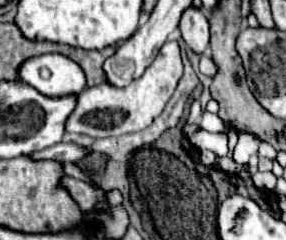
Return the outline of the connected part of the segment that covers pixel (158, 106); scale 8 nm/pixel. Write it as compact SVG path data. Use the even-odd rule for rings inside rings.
M176 39L164 43L152 65L144 71L140 79L134 79L130 85L118 89L108 83L98 87L88 87L78 95L78 105L66 119L68 133L88 135L88 137L112 137L146 129L154 117L158 117L174 93L178 79L182 77L182 61Z

